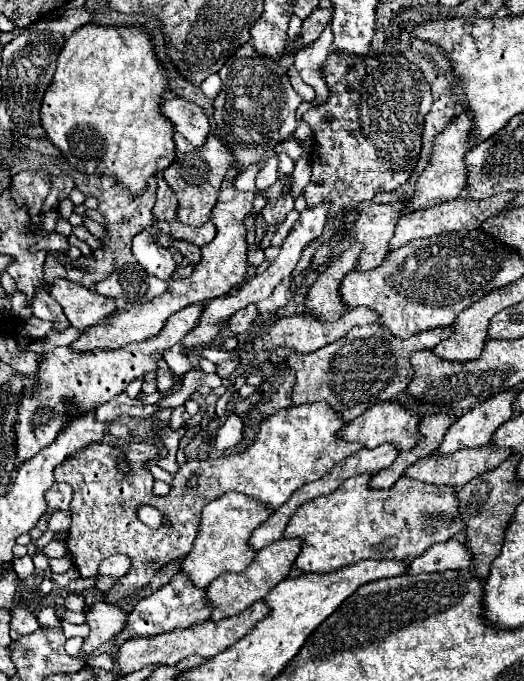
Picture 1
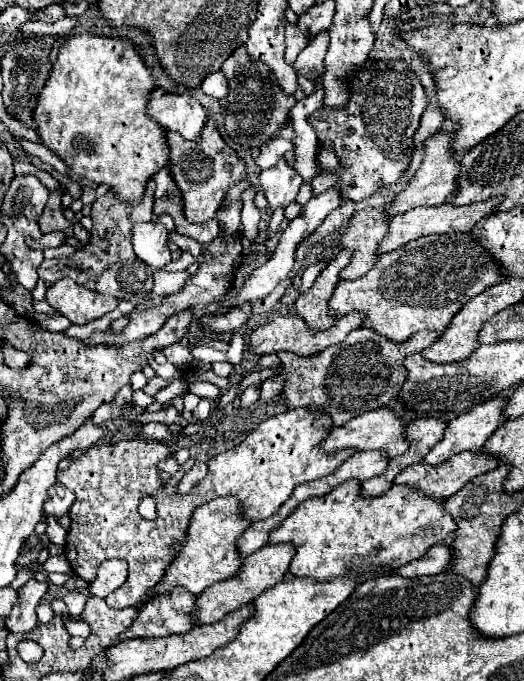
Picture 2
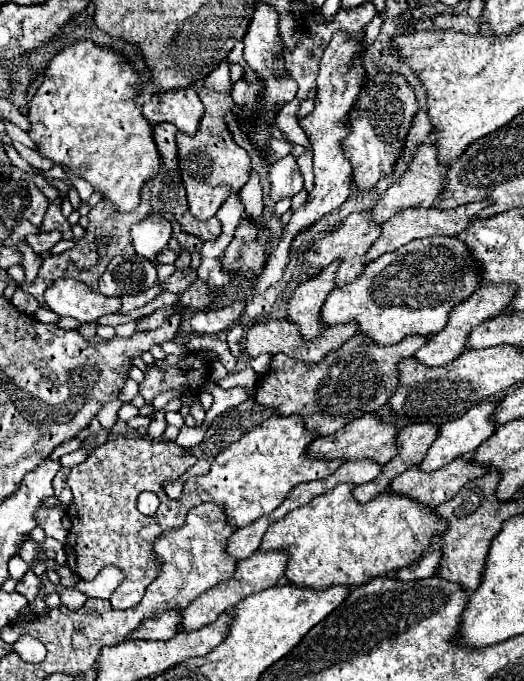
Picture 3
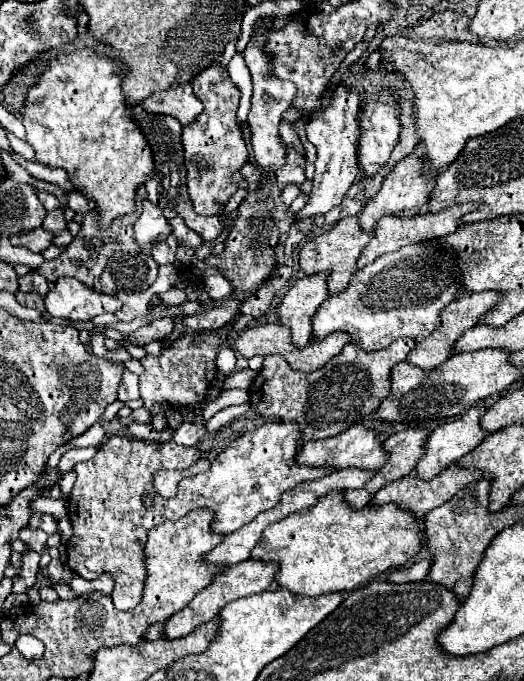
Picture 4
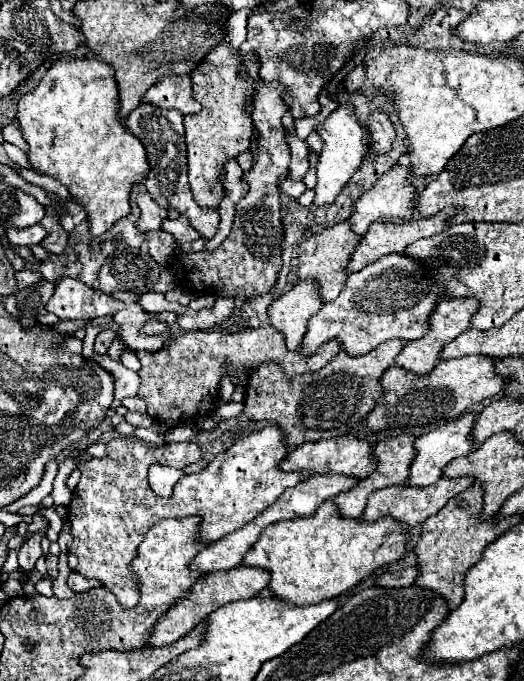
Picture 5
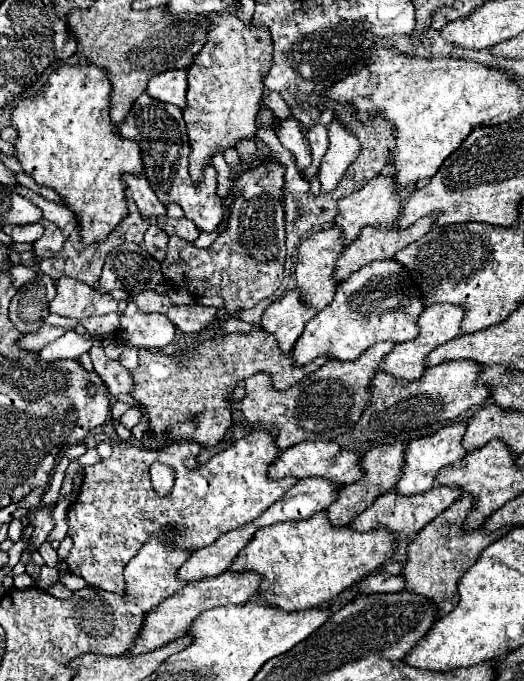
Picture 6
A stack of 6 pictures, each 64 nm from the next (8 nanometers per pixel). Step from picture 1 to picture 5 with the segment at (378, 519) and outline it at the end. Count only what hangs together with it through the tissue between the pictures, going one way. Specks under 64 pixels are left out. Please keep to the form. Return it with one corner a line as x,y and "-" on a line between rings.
328,498
312,516
266,526
242,564
268,570
272,574
268,588
274,596
290,604
316,604
348,592
376,570
400,560
408,552
408,542
406,526
392,516
374,522
346,518

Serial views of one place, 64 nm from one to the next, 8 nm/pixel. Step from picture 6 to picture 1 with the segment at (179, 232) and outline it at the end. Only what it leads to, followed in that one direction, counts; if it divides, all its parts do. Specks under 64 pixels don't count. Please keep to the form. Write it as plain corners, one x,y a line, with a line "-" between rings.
182,240
172,242
172,246
174,246
174,248
176,248
184,258
188,258
190,266
196,266
196,264
200,262
200,248
198,248
198,246
188,244
188,242
182,242

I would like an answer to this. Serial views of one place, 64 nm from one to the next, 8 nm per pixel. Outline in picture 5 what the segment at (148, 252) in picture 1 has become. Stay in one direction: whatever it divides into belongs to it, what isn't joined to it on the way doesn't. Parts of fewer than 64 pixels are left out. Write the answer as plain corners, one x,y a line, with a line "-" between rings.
146,190
138,192
136,194
136,202
140,206
140,218
136,222
136,228
146,234
146,232
152,232
152,230
160,230
162,228
162,220
168,216
168,210
158,206
150,194

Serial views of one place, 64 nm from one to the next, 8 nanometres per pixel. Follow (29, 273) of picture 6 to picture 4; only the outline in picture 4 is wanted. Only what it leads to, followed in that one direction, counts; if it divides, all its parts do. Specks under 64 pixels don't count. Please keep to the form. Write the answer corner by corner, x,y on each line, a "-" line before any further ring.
38,272
20,276
18,278
18,284
20,284
20,290
22,292
38,292
40,296
44,296
48,292
48,284
46,284
46,280

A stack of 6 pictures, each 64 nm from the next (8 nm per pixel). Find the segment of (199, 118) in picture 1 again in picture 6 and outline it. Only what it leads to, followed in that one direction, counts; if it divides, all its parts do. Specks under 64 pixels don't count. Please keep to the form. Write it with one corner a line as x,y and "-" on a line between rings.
168,70
162,72
158,76
154,76
148,82
148,96
152,96
154,100
166,102
166,104
174,104
180,110
184,110
186,104
186,90
188,90
188,82
186,82
186,72
184,70

